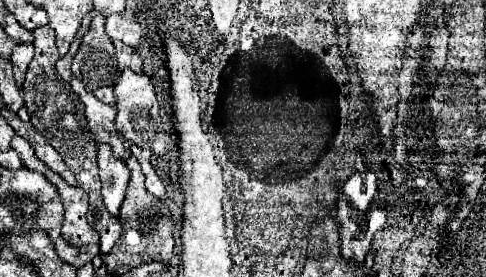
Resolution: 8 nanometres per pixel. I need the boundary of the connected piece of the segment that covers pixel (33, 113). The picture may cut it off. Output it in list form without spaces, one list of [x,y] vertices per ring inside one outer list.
[[[50,25],[34,29],[34,59],[26,71],[26,81],[24,81],[24,105],[28,107],[30,121],[36,127],[40,135],[48,139],[48,143],[62,155],[64,163],[76,177],[76,185],[82,187],[88,197],[90,197],[90,209],[88,209],[88,223],[98,231],[100,235],[100,253],[106,255],[110,253],[112,245],[120,237],[120,221],[112,217],[100,195],[100,183],[98,183],[98,163],[96,163],[96,141],[88,129],[88,121],[82,111],[82,101],[78,95],[72,91],[70,83],[66,83],[58,71],[56,71],[56,61],[58,61],[58,49],[56,49],[56,39],[54,39],[54,29]]]

